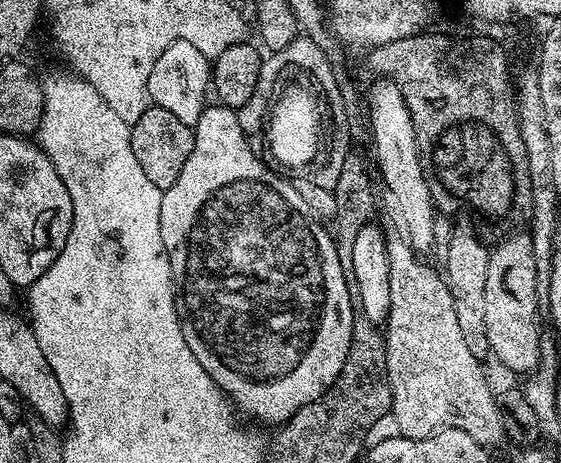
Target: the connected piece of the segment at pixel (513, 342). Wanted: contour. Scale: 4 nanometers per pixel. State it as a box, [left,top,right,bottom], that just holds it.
[486,231,542,374]

